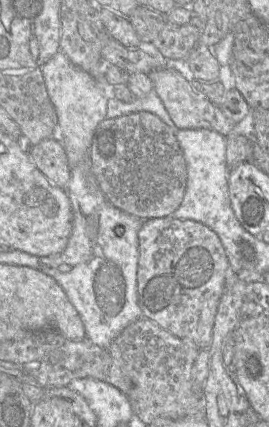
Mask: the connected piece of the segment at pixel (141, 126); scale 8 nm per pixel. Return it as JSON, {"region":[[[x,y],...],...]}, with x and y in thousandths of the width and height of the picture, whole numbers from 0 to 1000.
{"region":[[[524,260],[379,281],[349,307],[331,372],[394,466],[494,506],[617,508],[680,471],[699,417],[680,349],[639,300],[569,265]]]}

